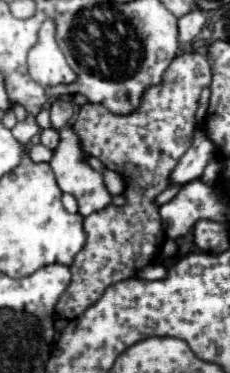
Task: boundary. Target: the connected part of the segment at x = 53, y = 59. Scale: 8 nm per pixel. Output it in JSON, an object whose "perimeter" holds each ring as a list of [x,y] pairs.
{"perimeter":[[[46,20],[38,44],[28,52],[28,70],[30,76],[42,86],[68,84],[74,82],[74,72],[66,64],[56,40],[54,40],[54,22]]]}

